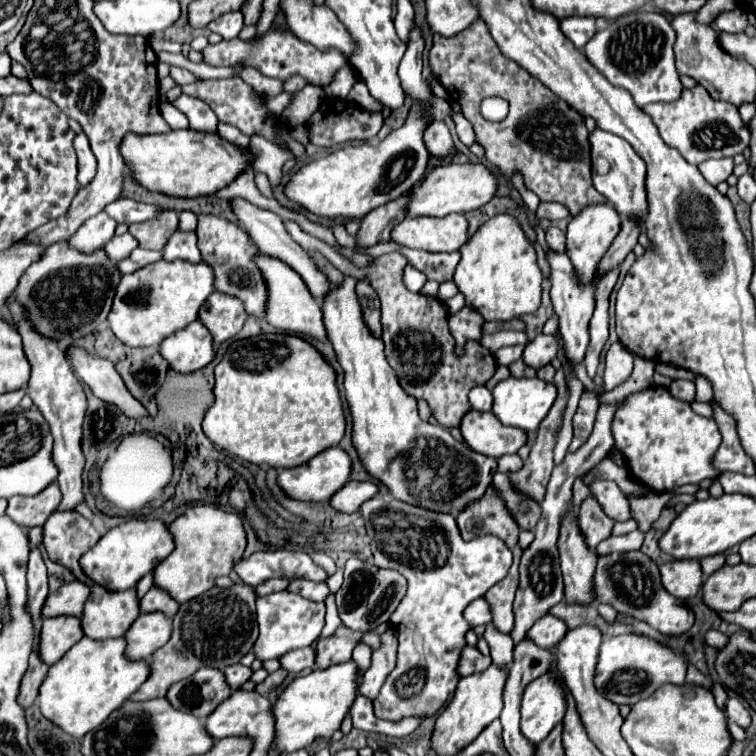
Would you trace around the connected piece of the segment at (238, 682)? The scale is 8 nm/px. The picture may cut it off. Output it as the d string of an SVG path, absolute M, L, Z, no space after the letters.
M234 664L234 666L228 666L224 674L226 674L226 682L228 682L228 686L230 686L232 690L238 690L238 688L250 678L252 670L246 668L246 666L242 666L242 664Z

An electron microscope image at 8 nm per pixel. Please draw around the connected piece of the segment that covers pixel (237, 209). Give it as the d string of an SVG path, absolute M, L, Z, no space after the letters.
M232 198L232 200L230 200L230 208L232 208L232 212L236 214L236 218L240 220L240 226L248 232L248 236L250 236L250 238L254 240L254 244L260 248L260 252L262 252L264 256L270 256L270 258L276 258L276 260L282 260L284 264L288 264L296 274L302 276L302 280L306 282L310 294L312 294L318 302L324 302L326 294L332 290L332 284L328 282L326 274L316 266L316 262L310 258L310 254L308 254L298 242L294 242L294 240L290 238L290 234L286 232L286 228L284 228L284 224L282 224L280 216L276 216L276 214L270 212L270 210L258 208L258 206L250 204L250 202L244 200L244 198Z

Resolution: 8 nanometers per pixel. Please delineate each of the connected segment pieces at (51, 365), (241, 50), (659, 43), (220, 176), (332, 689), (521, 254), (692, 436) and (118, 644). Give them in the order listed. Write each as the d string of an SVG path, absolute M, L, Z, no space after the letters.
M18 304L10 306L10 316L20 326L24 354L32 366L32 374L30 374L30 382L28 382L28 396L32 398L34 406L42 412L44 420L50 426L50 432L54 436L52 458L58 468L56 482L64 496L58 510L72 510L76 504L80 504L84 500L84 496L82 496L84 454L80 452L80 436L82 436L82 420L86 414L86 394L82 390L80 380L74 376L70 362L66 360L66 354L60 350L60 346L54 340L44 340L42 336L36 336L36 332L32 332L32 328L28 328L28 322L24 320L24 310L18 308Z
M272 24L264 36L254 36L250 40L240 40L240 38L222 40L220 44L214 44L214 46L210 44L208 48L204 48L202 54L204 54L204 62L212 66L254 68L262 76L278 78L282 82L286 82L290 76L296 74L296 76L302 76L310 86L318 86L318 88L330 86L330 82L334 80L334 74L342 66L348 66L348 58L340 50L328 48L326 52L324 50L320 52L316 46L296 38L290 28L282 28L276 24Z
M632 12L628 16L620 16L616 20L608 20L606 30L598 32L586 46L584 46L584 54L590 60L590 64L600 70L614 86L622 86L626 88L634 102L644 108L650 102L674 102L682 96L682 82L680 82L680 74L674 66L674 46L676 42L676 32L672 28L672 22L668 16L664 16L662 12Z
M170 130L168 134L128 134L120 144L122 158L132 178L150 192L168 196L198 198L208 196L230 184L250 162L252 156L218 134L200 134L194 130Z
M344 662L326 670L312 670L308 676L296 678L286 690L282 690L272 704L274 716L274 740L270 752L296 752L308 748L316 738L330 738L340 728L350 704L356 698L358 668L356 664Z
M498 214L498 216L490 218L470 238L470 244L464 246L464 250L460 250L460 256L462 258L456 266L454 282L456 282L458 290L464 294L466 306L480 312L484 320L512 320L512 318L522 318L522 316L538 310L540 294L542 294L542 272L536 264L536 250L512 216Z
M652 386L648 390L630 394L616 410L612 434L616 448L628 460L632 478L650 490L666 492L718 476L712 468L712 456L722 440L716 422L692 412L690 404L672 400L670 392L662 386Z
M84 636L78 644L74 644L72 650L48 668L48 674L40 686L38 706L42 716L74 738L82 738L86 732L100 726L110 712L120 708L120 704L148 678L148 662L128 660L124 656L124 648L124 638L108 638L98 642Z

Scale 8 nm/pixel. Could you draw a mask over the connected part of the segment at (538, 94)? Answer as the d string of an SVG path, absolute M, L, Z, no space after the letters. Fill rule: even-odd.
M476 20L450 38L436 34L430 50L430 68L436 80L460 104L462 114L476 130L476 140L486 150L486 160L500 170L510 188L512 176L518 172L524 178L524 186L538 194L542 202L564 204L570 216L580 214L590 204L608 202L592 184L588 130L582 116L540 84L540 80L508 60L490 36L484 20ZM486 96L508 100L510 112L502 122L482 118L480 100Z

